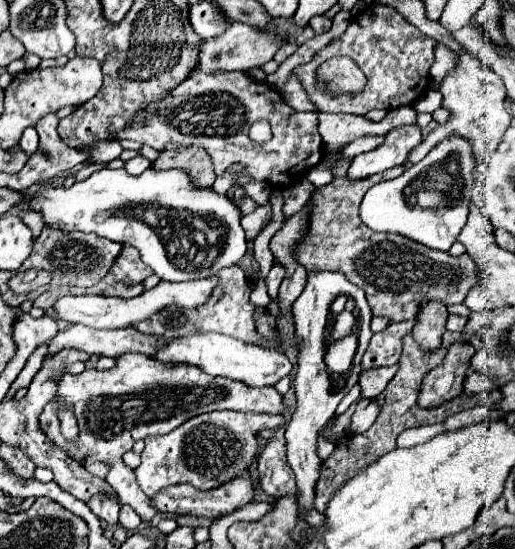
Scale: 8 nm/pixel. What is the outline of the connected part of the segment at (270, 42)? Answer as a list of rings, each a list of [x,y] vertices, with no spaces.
[[[271,17],[265,27],[253,27],[253,25],[235,21],[223,35],[213,39],[203,39],[197,69],[205,73],[213,73],[213,71],[249,71],[253,67],[261,67],[263,63],[273,59],[273,55],[285,43],[291,43],[299,35],[303,35],[303,31],[305,27],[297,27],[297,23],[293,23],[293,17],[289,19]]]

